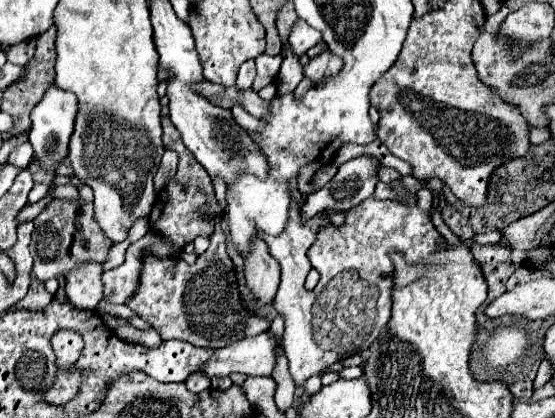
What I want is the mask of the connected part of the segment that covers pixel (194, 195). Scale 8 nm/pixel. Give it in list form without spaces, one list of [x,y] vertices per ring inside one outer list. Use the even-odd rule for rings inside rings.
[[[168,107],[162,109],[162,127],[164,127],[164,135],[162,135],[164,145],[168,149],[178,151],[180,163],[176,175],[158,195],[158,201],[150,213],[150,227],[160,231],[164,237],[170,237],[174,245],[184,247],[188,241],[196,237],[210,237],[214,229],[212,217],[224,217],[224,209],[220,207],[214,195],[214,187],[212,187],[212,179],[208,177],[208,171],[192,157],[192,153],[188,153],[188,149],[184,149],[184,143],[180,141],[180,133],[176,133],[176,127],[168,117]]]

